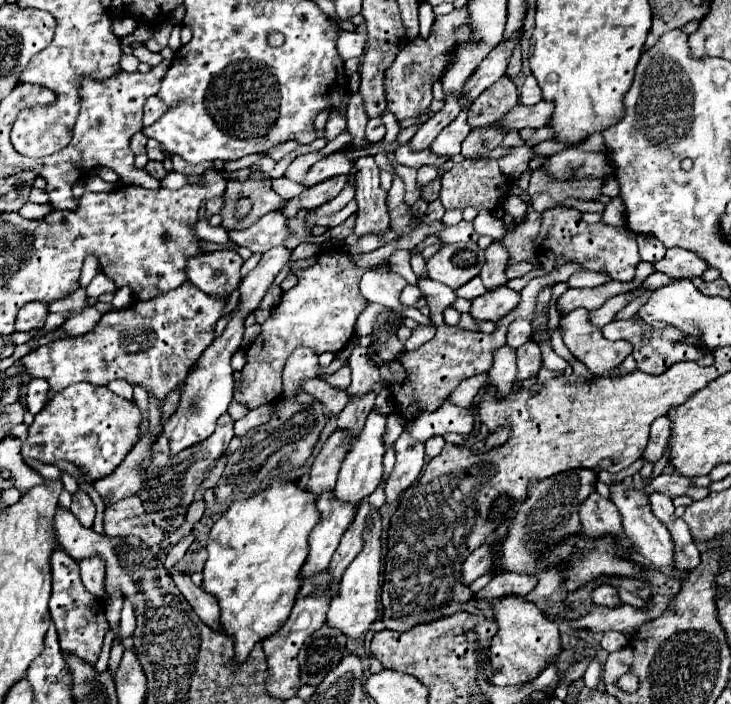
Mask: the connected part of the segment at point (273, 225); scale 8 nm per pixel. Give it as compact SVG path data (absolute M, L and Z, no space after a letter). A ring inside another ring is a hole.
M269 212L243 232L229 232L235 244L245 246L251 252L259 252L259 254L267 252L273 246L281 246L289 234L291 234L291 228L283 212Z

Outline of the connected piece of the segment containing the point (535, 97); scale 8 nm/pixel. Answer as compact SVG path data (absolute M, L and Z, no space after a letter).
M527 76L523 88L521 88L521 104L527 104L527 106L533 106L541 100L541 88L537 84L537 80L533 76Z

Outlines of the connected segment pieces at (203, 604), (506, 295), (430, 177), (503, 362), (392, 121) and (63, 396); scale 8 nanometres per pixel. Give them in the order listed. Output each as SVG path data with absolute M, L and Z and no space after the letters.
M171 568L169 574L173 576L177 588L181 590L181 594L187 598L187 602L191 604L191 608L195 610L195 614L211 628L211 630L217 630L221 632L221 622L219 622L219 614L221 614L221 608L217 604L217 598L213 598L211 594L207 594L203 588L195 586L191 582L191 578L187 574L183 574L181 570L177 568Z
M507 284L495 290L485 292L483 296L477 296L471 306L471 316L477 320L493 320L497 322L501 316L505 316L511 308L519 304L519 292L511 290Z
M421 166L417 170L417 192L421 194L423 186L427 186L429 182L433 182L439 176L439 168L437 166Z
M503 346L493 354L493 366L487 372L487 388L495 388L495 396L505 398L513 390L515 374L517 374L515 348Z
M390 112L384 113L381 118L386 127L386 134L383 141L386 143L392 143L397 139L397 135L400 132L400 126L395 116Z
M77 382L57 392L35 416L23 440L21 456L43 464L67 460L79 466L93 482L115 472L117 464L135 446L141 432L143 414L133 400L125 400L105 386Z

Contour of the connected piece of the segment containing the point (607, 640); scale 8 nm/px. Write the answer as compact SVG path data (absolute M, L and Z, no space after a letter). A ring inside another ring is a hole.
M605 632L601 640L601 648L605 648L607 652L619 650L625 644L627 644L627 636L623 632Z

